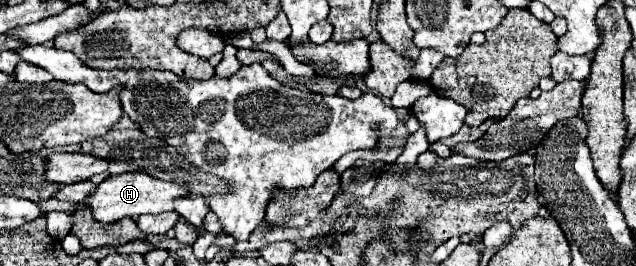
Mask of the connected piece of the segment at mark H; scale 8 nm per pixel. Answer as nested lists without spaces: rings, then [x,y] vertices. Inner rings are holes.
[[[124,172],[124,174],[118,174],[118,176],[106,178],[94,190],[94,194],[88,196],[88,200],[84,204],[92,208],[96,220],[100,220],[100,222],[118,222],[124,216],[138,218],[140,214],[170,212],[172,202],[176,202],[180,198],[194,198],[194,194],[186,186],[182,186],[178,182],[158,180],[158,178],[154,178],[150,174],[144,174],[144,172]]]

